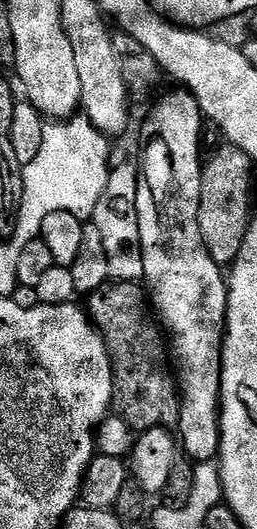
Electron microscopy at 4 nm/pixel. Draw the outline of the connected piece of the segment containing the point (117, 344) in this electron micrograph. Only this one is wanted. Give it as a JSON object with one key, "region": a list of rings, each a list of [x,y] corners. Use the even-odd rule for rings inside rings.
{"region":[[[111,280],[85,299],[91,322],[106,342],[114,370],[113,409],[136,432],[152,428],[174,428],[182,411],[182,400],[168,353],[163,327],[152,309],[147,291],[136,282]]]}

